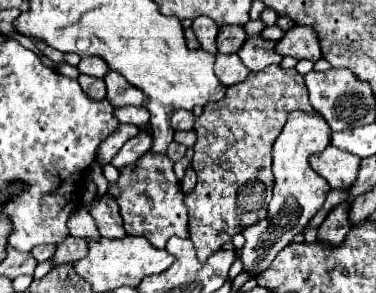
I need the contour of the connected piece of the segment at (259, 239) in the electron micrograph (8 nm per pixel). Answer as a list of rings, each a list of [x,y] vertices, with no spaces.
[[[303,111],[289,113],[287,125],[283,127],[281,135],[277,137],[273,145],[275,189],[273,189],[273,199],[267,209],[267,219],[257,221],[255,225],[249,225],[243,229],[245,245],[239,257],[243,263],[243,271],[247,271],[249,275],[257,277],[265,269],[269,269],[277,253],[285,245],[291,245],[295,235],[299,235],[309,225],[309,221],[315,217],[315,213],[321,209],[327,197],[329,185],[321,175],[317,175],[309,167],[309,157],[313,153],[323,151],[329,145],[329,141],[331,141],[331,129],[319,113],[303,113]]]

